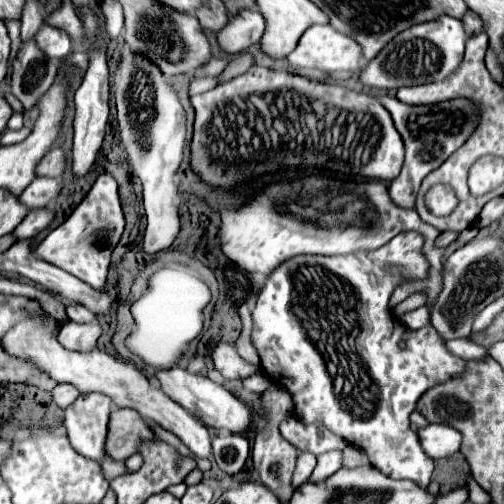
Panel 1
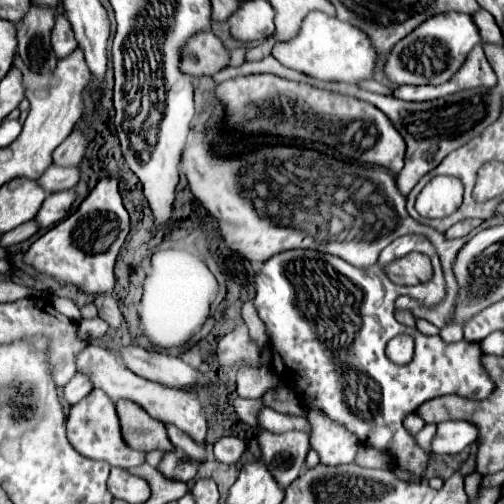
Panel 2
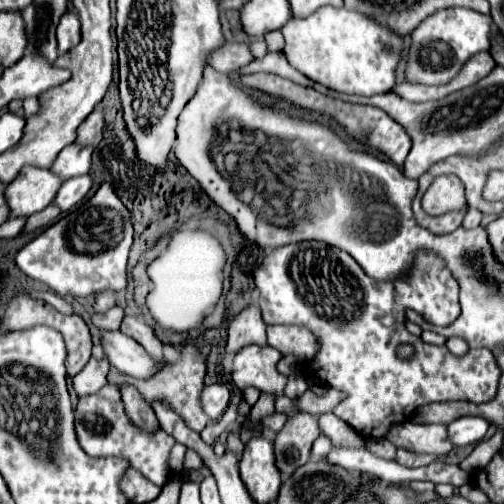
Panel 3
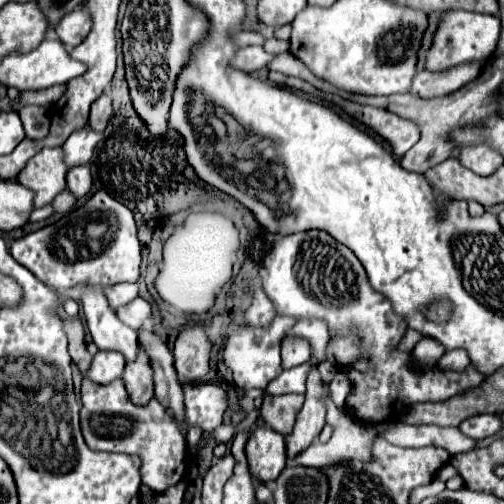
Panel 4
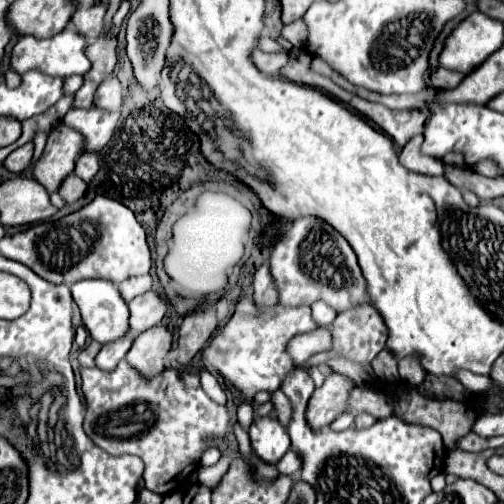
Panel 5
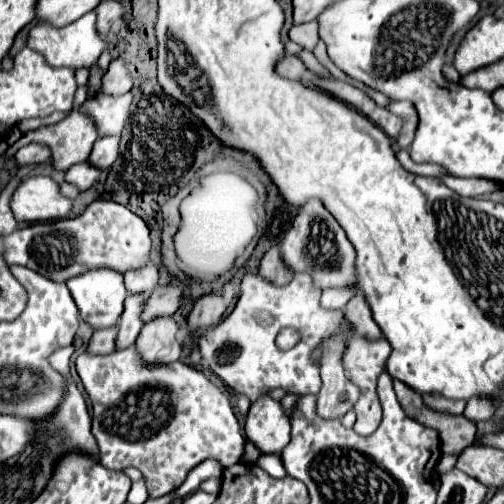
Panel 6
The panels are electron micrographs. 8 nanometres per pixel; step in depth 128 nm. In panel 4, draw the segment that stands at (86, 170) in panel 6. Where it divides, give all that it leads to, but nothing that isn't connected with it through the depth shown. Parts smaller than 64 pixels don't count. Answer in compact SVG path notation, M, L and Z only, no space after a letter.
M66 188L64 192L60 192L56 198L54 198L54 202L52 202L52 206L54 206L54 212L56 214L62 214L62 212L68 212L72 206L74 206L74 202L76 202L76 198L70 194L70 190Z

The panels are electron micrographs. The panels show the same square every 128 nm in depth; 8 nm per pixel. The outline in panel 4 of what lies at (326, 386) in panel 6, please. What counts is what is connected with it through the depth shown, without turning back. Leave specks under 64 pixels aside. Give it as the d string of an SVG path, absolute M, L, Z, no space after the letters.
M310 376L306 380L306 402L302 406L302 410L298 412L294 430L286 436L286 454L288 454L288 464L292 464L292 456L296 456L296 452L302 452L302 448L308 448L308 444L312 444L314 436L320 434L320 430L324 428L324 404L320 402L320 396L324 392L322 382L316 384L314 378Z

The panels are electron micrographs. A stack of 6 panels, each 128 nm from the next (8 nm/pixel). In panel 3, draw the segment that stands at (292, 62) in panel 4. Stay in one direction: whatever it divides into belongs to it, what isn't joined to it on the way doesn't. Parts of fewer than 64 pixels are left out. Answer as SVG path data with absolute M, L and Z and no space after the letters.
M272 52L266 54L262 60L254 60L250 64L246 64L244 68L240 68L240 74L252 74L252 72L274 72L282 78L288 78L292 82L298 82L302 86L310 86L310 78L306 78L304 74L300 74L298 70L294 70L286 60L282 52Z

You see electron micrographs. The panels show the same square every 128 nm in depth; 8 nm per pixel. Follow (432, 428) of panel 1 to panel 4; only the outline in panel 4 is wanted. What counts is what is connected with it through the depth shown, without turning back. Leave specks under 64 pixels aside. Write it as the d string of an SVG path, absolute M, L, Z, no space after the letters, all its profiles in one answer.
M480 414L464 420L460 426L460 432L472 440L482 440L486 436L496 434L502 428L502 422L498 422L498 416L494 414Z

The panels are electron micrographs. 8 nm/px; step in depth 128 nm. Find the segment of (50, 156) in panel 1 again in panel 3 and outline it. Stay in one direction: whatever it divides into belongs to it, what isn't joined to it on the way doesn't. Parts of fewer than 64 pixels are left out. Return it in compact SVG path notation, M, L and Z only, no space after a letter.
M96 106L94 114L88 116L80 128L76 130L76 140L82 146L96 146L102 140L102 128L104 128L104 118L102 118L101 106Z

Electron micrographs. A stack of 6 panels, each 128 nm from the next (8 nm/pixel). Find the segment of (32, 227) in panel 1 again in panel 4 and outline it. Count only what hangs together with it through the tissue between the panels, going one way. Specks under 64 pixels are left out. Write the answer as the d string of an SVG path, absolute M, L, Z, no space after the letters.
M78 166L78 168L72 168L66 176L66 184L68 184L68 190L76 196L76 198L82 198L84 194L90 192L90 186L92 186L92 176L90 176L90 168L88 166Z

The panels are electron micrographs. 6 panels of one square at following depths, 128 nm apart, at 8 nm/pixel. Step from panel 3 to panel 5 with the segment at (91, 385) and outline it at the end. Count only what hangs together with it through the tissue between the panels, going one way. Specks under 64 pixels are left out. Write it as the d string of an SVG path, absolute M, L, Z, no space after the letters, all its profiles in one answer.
M130 332L128 336L116 340L116 342L110 342L108 346L102 346L102 350L98 352L96 356L96 366L100 366L100 370L104 372L112 372L116 368L116 364L126 356L126 352L130 350L132 342L134 342L134 332Z

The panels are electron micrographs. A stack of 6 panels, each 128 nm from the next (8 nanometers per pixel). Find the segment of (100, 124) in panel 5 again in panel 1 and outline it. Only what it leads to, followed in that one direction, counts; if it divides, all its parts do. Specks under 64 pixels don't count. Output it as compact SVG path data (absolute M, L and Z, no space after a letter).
M34 178L32 184L18 196L18 200L28 208L28 210L36 210L36 208L46 208L50 202L56 200L56 196L60 194L60 180L50 180L50 178Z

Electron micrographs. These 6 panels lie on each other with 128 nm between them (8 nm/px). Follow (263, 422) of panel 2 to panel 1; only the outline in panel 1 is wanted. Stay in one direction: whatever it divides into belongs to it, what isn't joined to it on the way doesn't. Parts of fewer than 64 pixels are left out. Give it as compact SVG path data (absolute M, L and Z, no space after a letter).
M292 416L280 424L280 434L294 448L312 452L316 456L334 450L334 444L346 444L340 436L332 434L324 424L302 424Z

